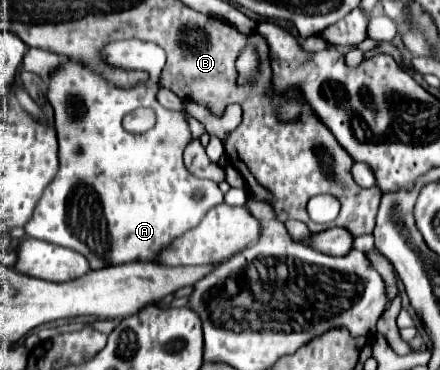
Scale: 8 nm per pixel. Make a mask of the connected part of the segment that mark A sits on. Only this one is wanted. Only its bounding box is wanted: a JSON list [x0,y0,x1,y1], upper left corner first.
[25,60,223,268]

